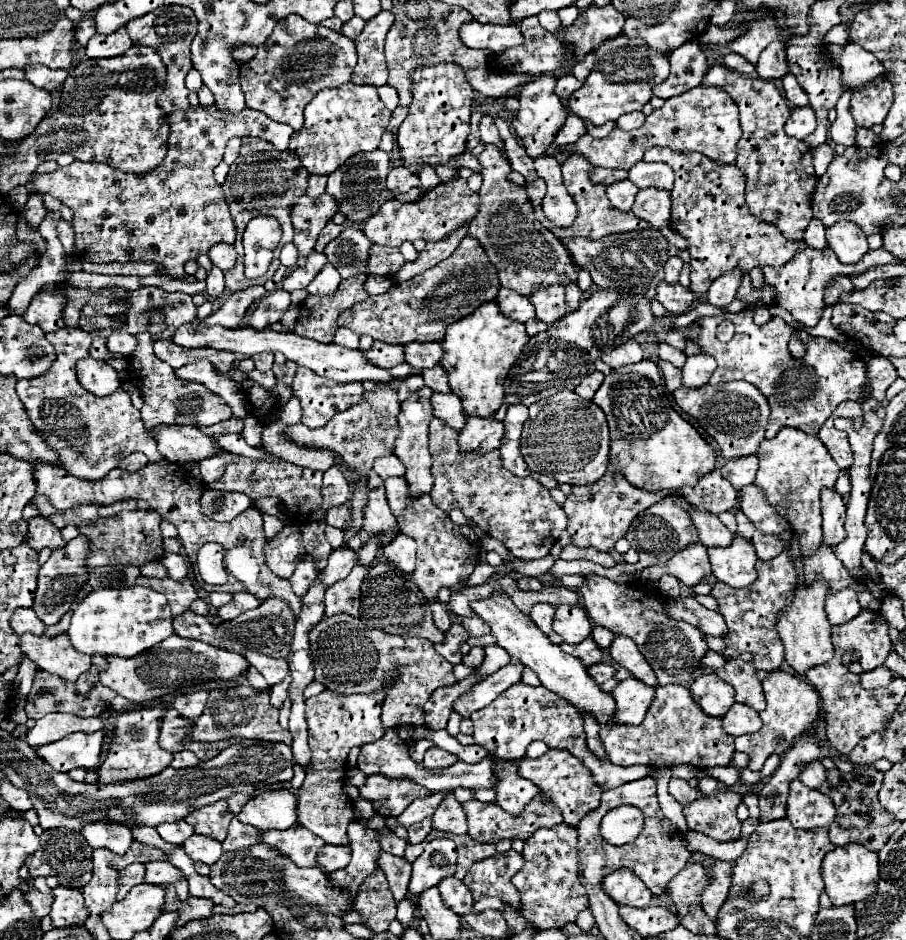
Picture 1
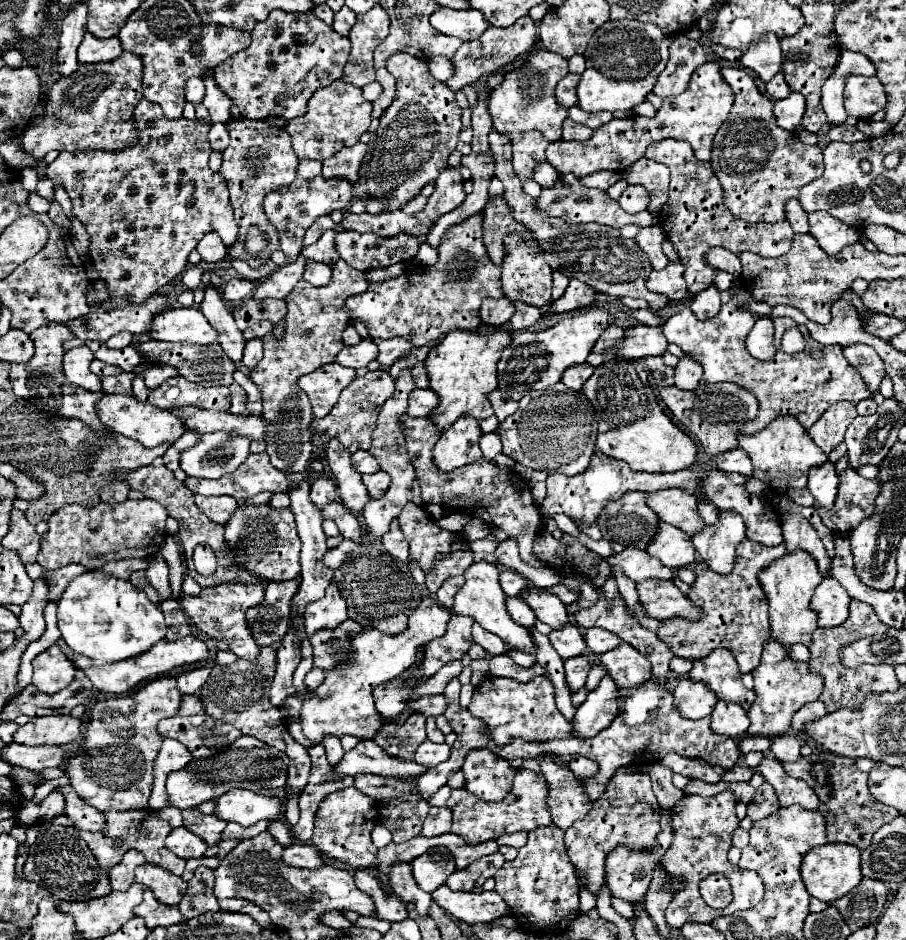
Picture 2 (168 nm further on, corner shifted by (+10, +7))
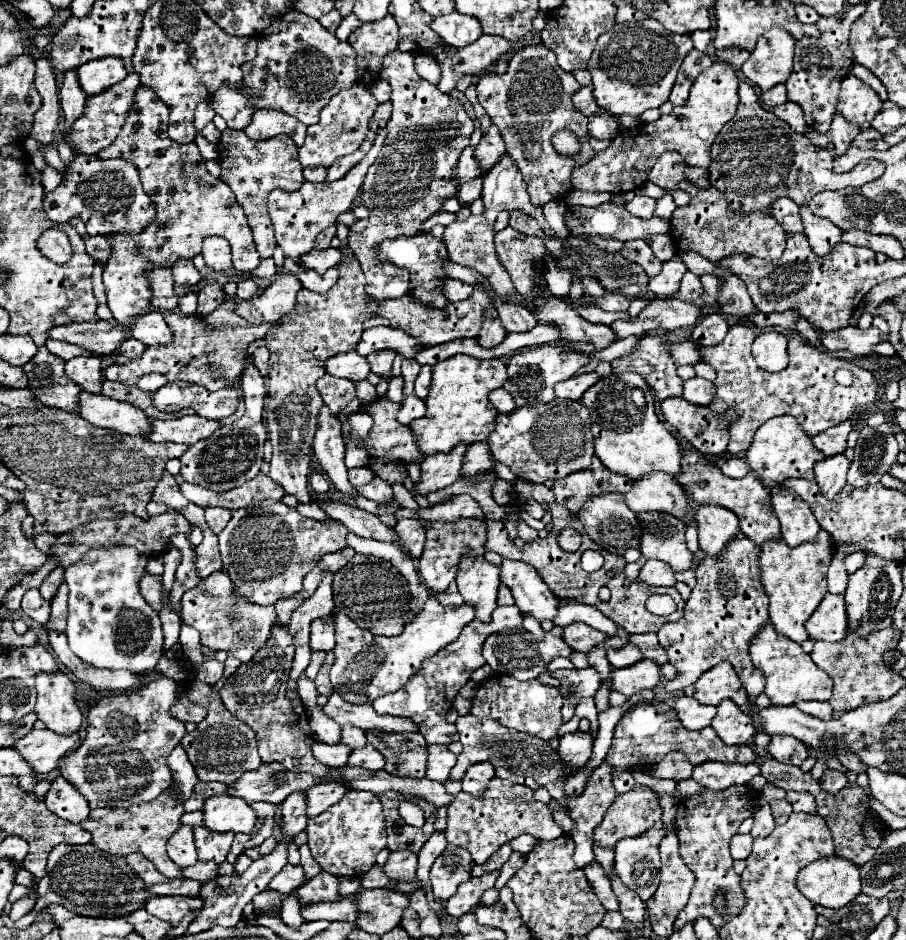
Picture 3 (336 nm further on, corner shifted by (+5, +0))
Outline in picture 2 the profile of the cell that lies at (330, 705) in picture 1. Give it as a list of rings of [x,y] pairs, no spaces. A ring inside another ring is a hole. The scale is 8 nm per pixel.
[[[424,598],[418,604],[418,608],[412,610],[406,632],[388,636],[388,634],[376,632],[374,628],[368,628],[360,634],[354,634],[352,650],[354,650],[356,658],[352,662],[348,662],[346,666],[338,666],[338,668],[330,670],[326,674],[324,684],[318,686],[316,690],[312,690],[310,696],[302,702],[300,726],[302,726],[304,736],[314,744],[320,744],[324,740],[324,736],[328,736],[328,734],[338,736],[338,738],[344,734],[350,734],[350,736],[356,736],[362,740],[376,736],[376,732],[382,726],[382,716],[374,708],[372,690],[378,684],[388,682],[388,680],[396,678],[398,674],[402,674],[414,662],[414,652],[420,646],[428,644],[432,638],[438,638],[446,632],[448,620],[450,620],[450,612],[444,606],[440,606],[432,598]]]

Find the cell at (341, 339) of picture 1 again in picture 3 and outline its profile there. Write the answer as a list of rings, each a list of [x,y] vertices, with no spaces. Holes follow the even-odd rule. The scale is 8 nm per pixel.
[[[373,327],[373,329],[365,329],[361,335],[361,341],[357,343],[357,353],[367,357],[375,351],[381,349],[393,349],[403,357],[415,357],[421,349],[423,343],[413,339],[411,335],[407,335],[401,329],[393,329],[393,327]]]

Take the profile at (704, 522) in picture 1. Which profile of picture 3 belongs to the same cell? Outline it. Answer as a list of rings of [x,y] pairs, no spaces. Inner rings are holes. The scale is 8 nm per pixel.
[[[653,473],[643,475],[641,479],[635,479],[633,491],[627,491],[623,495],[625,503],[629,503],[629,509],[639,511],[665,511],[675,515],[677,519],[685,521],[687,517],[687,495],[683,487],[675,481],[669,473]]]

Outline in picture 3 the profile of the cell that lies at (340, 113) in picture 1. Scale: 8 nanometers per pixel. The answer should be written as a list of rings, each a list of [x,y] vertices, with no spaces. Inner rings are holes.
[[[357,83],[351,89],[339,91],[331,103],[321,111],[321,121],[317,125],[311,125],[307,129],[307,139],[305,145],[299,147],[299,161],[303,167],[309,165],[323,165],[329,167],[335,163],[335,159],[349,155],[359,149],[359,145],[365,141],[367,131],[369,131],[369,119],[373,117],[373,111],[377,109],[379,101],[371,95],[367,85]]]

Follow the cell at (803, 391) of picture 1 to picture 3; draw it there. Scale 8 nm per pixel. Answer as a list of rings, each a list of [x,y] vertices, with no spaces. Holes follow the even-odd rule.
[[[739,323],[733,325],[727,333],[727,337],[717,347],[699,347],[701,355],[709,365],[715,367],[717,379],[717,395],[709,407],[713,407],[713,413],[721,413],[727,409],[733,409],[737,419],[729,423],[729,453],[739,455],[749,449],[749,443],[753,441],[755,431],[777,415],[793,415],[805,433],[809,437],[815,437],[829,427],[835,427],[837,423],[843,423],[845,419],[855,419],[861,411],[871,411],[877,401],[877,381],[871,375],[871,371],[865,371],[863,367],[835,359],[817,347],[805,345],[803,339],[795,333],[789,337],[789,355],[791,363],[783,373],[769,373],[755,365],[755,359],[751,355],[751,343],[755,339],[753,327]],[[837,369],[849,369],[853,371],[855,383],[851,387],[841,387],[835,381]]]

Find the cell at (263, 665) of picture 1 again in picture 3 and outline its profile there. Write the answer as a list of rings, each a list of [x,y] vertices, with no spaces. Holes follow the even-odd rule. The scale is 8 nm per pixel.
[[[217,571],[197,583],[197,587],[189,589],[183,599],[183,623],[195,627],[201,633],[201,645],[209,647],[211,651],[227,651],[229,655],[237,657],[239,661],[247,663],[269,639],[271,627],[275,623],[275,607],[267,605],[255,605],[255,603],[245,603],[243,599],[235,599],[233,583],[225,571]]]

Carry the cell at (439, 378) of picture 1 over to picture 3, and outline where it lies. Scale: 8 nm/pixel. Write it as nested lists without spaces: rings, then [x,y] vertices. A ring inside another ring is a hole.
[[[423,365],[421,367],[421,373],[419,373],[417,381],[415,381],[415,395],[419,399],[427,399],[429,385],[431,385],[431,367],[429,365]]]

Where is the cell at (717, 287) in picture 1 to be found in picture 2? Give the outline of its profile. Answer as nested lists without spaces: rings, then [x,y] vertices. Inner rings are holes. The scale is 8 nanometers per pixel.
[[[710,284],[706,288],[706,292],[698,292],[690,304],[692,312],[700,318],[700,320],[706,320],[706,318],[712,318],[718,310],[720,310],[720,290]]]

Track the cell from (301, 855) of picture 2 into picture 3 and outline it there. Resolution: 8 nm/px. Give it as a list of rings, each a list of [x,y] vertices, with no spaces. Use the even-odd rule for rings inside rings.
[[[285,865],[281,873],[277,873],[273,877],[273,883],[269,883],[269,891],[277,891],[281,895],[289,895],[293,889],[297,889],[303,883],[303,869],[293,867],[293,865]]]

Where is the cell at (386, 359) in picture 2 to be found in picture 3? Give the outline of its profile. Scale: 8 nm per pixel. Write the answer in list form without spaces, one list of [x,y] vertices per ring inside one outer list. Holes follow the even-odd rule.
[[[377,351],[377,353],[369,355],[367,361],[371,365],[371,373],[375,373],[379,377],[389,377],[393,357],[395,357],[395,351]]]

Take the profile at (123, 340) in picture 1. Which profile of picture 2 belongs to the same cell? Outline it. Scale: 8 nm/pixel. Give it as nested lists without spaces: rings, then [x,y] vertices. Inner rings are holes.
[[[120,332],[120,334],[112,336],[112,338],[106,342],[108,348],[126,348],[126,346],[130,346],[130,344],[132,344],[132,334],[130,334],[130,332]]]

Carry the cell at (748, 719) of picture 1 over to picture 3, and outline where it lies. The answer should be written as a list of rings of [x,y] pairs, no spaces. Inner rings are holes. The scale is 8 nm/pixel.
[[[723,699],[719,703],[711,727],[727,745],[745,745],[755,735],[753,719],[747,713],[743,713],[731,699]]]

